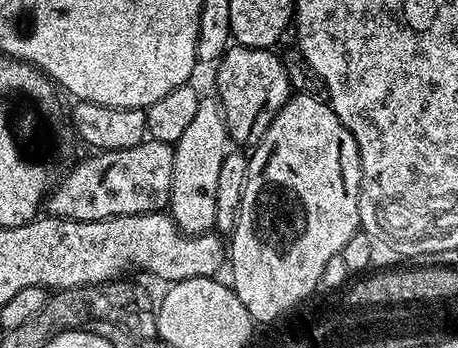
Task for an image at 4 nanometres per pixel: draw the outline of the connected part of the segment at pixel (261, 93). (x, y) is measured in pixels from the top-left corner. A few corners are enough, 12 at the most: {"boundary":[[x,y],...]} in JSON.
{"boundary":[[233,44],[215,66],[229,139],[263,136],[292,95],[263,46]]}

